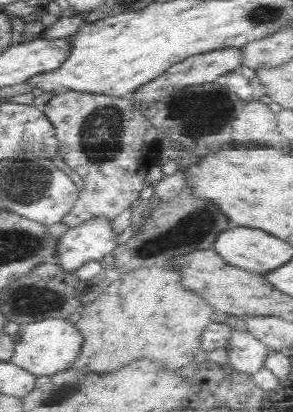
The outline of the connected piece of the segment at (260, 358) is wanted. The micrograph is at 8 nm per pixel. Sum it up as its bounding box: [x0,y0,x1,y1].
[228,330,272,374]

